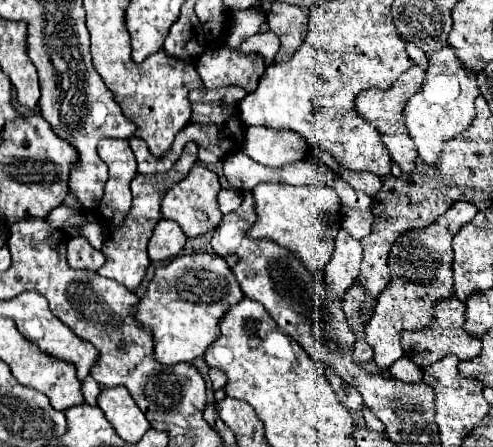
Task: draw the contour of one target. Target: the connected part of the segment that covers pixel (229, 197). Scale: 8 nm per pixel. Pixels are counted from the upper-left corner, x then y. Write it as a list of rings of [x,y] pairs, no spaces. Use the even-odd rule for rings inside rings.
[[[222,190],[220,192],[220,208],[224,214],[236,210],[240,204],[242,204],[242,198],[236,190]]]

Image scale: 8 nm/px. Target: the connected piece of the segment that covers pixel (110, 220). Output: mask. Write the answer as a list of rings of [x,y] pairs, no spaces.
[[[102,138],[98,142],[98,156],[106,162],[110,170],[98,214],[102,218],[102,224],[108,230],[114,230],[118,224],[122,224],[132,204],[130,182],[136,174],[136,162],[128,140],[118,138]]]

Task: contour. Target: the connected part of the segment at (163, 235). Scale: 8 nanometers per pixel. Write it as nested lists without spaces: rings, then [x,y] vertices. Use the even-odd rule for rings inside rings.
[[[162,218],[156,228],[154,234],[148,242],[148,254],[152,262],[166,262],[174,256],[178,256],[184,250],[186,244],[186,236],[184,232],[178,228],[178,224],[168,222],[166,218]]]

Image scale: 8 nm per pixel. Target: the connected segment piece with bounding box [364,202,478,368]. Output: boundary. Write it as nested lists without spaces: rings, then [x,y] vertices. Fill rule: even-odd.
[[[456,202],[446,210],[430,228],[420,228],[402,234],[394,248],[390,250],[390,282],[376,300],[372,318],[368,320],[364,332],[366,342],[374,350],[374,362],[380,368],[390,368],[400,356],[400,332],[404,330],[424,330],[434,324],[434,304],[438,300],[454,296],[452,282],[452,238],[456,232],[476,216],[476,208],[470,202]]]

